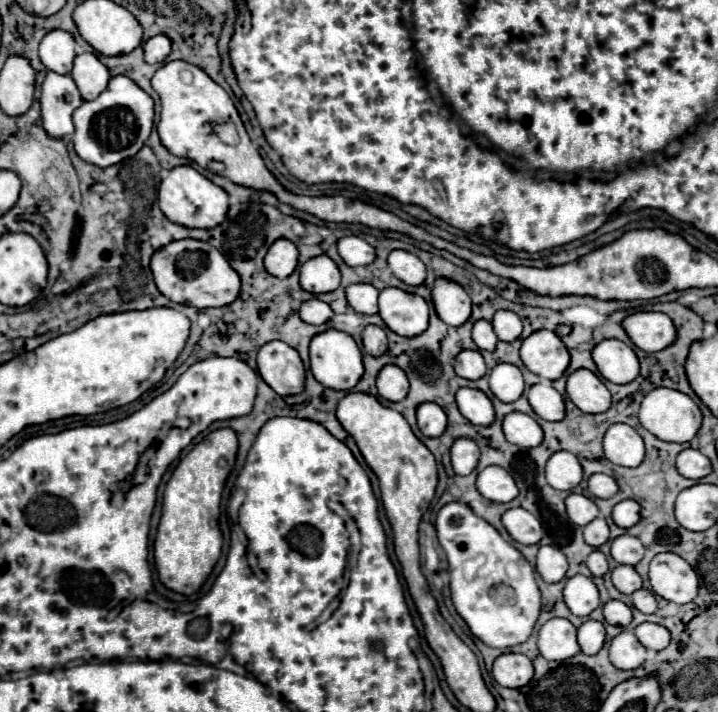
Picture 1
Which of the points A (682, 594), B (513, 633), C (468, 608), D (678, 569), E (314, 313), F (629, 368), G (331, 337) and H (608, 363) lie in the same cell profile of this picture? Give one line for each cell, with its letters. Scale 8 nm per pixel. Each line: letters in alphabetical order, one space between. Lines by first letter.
A D
B C
E
F H
G

